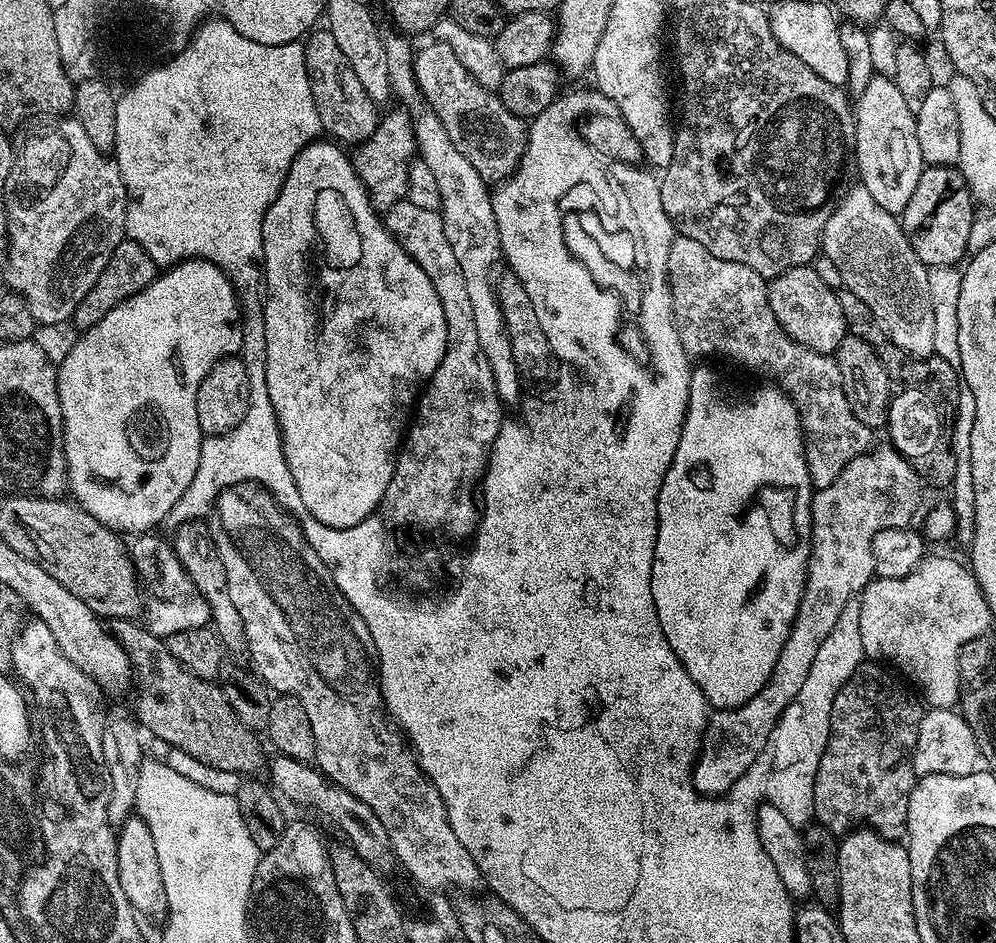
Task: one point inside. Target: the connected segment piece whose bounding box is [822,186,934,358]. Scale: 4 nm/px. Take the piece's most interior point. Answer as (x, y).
(867, 245)

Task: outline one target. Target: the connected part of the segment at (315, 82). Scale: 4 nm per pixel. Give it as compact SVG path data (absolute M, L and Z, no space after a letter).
M326 30L313 31L304 44L304 61L321 129L333 141L352 144L351 146L363 144L376 129L378 106L368 97L366 90L362 90L362 82L358 82L350 62L346 62L346 54L338 50L338 42L334 42L334 38Z

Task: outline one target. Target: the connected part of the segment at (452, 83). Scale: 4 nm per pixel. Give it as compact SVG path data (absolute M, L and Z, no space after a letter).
M431 43L421 52L419 49L412 62L418 90L438 116L438 122L442 122L446 134L450 134L450 142L454 142L457 150L466 157L466 162L470 162L489 185L495 186L513 176L520 165L524 147L528 145L525 121L510 114L493 89L479 84L462 62L458 62L458 56L450 46Z

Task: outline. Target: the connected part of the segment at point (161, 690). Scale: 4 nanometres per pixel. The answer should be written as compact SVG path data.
M140 626L140 640L148 642L146 648L131 648L128 657L134 669L134 692L136 688L136 712L139 723L145 729L152 728L152 732L168 748L177 748L190 754L190 758L196 758L198 762L204 762L206 766L214 766L214 770L226 770L241 774L252 774L260 764L260 744L256 741L257 733L244 724L237 716L235 709L230 703L230 696L224 692L219 683L203 680L196 677L190 670L184 668L170 654L167 643L156 648L150 638L156 637Z

